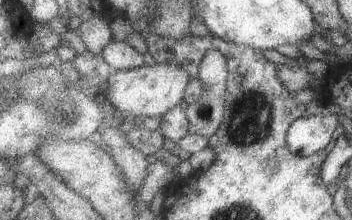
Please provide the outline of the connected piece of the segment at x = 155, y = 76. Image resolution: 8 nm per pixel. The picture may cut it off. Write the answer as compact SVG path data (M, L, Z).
M161 62L153 66L141 66L130 70L115 70L104 87L108 101L129 117L154 117L161 119L169 110L180 106L185 101L187 86L191 76L185 66L175 62Z

